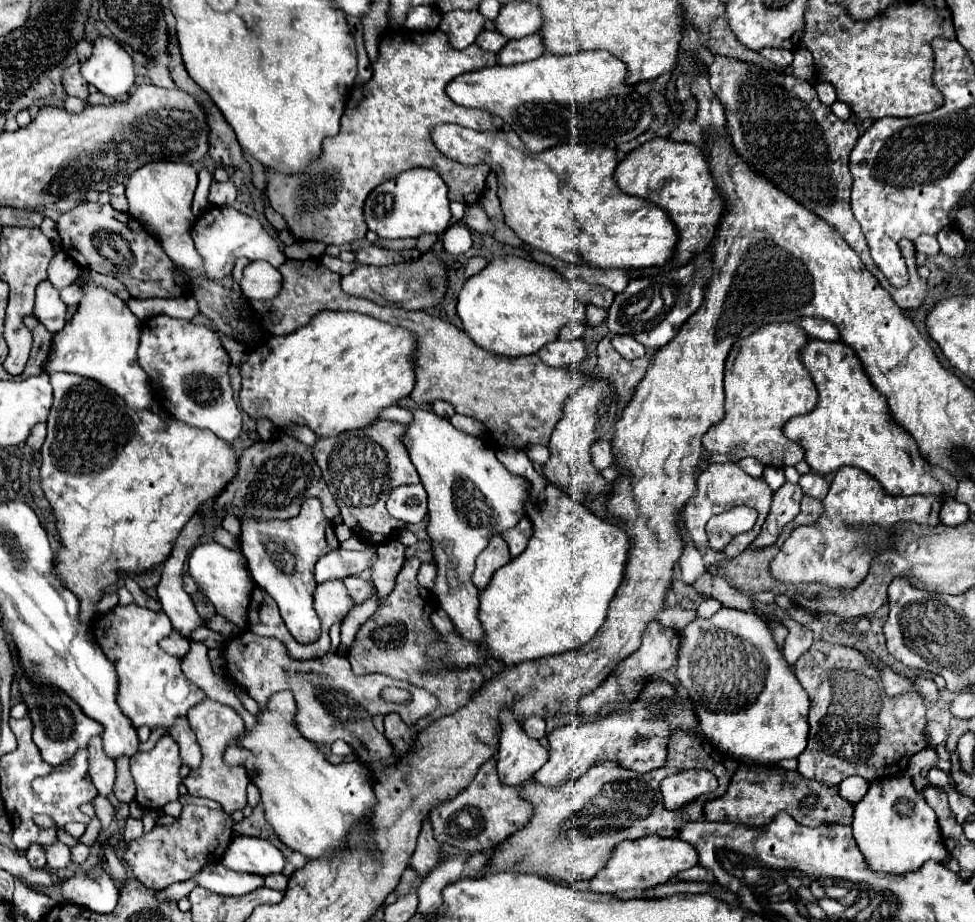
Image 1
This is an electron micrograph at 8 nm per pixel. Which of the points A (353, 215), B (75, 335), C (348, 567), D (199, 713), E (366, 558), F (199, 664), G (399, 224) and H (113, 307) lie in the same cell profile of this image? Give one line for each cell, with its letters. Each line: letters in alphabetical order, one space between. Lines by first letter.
A
B H
C E
D
F
G

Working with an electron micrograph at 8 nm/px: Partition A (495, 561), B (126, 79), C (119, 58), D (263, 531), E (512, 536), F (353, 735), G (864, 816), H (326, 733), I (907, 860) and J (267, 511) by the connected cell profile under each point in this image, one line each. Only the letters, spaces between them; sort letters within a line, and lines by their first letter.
A
B C
D
E
F H
G I
J

